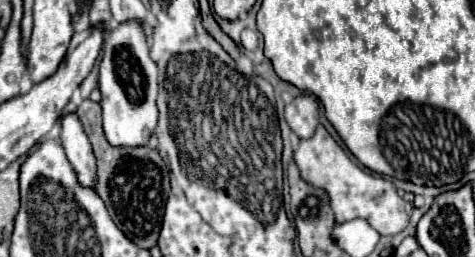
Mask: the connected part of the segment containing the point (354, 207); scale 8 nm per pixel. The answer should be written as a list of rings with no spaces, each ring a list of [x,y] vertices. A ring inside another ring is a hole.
[[[322,124],[316,128],[316,134],[312,138],[300,140],[298,150],[294,152],[294,160],[308,184],[324,188],[328,192],[330,206],[338,222],[366,218],[370,226],[380,234],[398,234],[406,228],[408,214],[404,210],[404,200],[398,196],[392,180],[372,176],[370,172],[364,172],[360,166],[356,166]]]

